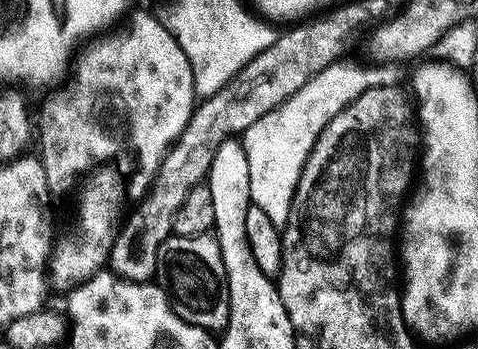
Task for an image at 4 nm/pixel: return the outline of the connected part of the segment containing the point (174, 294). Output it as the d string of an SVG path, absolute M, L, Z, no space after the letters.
M174 233L160 246L159 256L156 259L154 278L159 288L167 295L173 313L181 317L189 325L197 325L201 329L212 333L219 333L226 328L229 321L229 289L227 288L227 274L225 261L221 261L221 249L214 234L198 235L197 237L181 237Z

